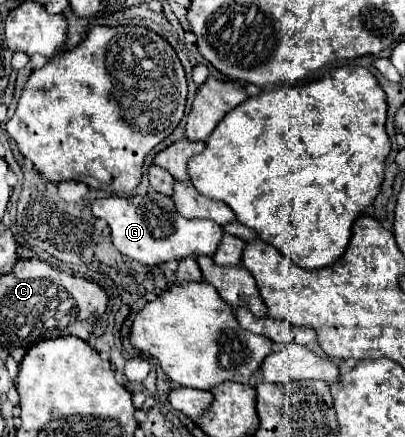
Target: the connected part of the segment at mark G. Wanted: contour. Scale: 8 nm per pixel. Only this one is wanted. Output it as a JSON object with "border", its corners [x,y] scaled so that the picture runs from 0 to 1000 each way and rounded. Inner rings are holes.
{"border":[[[368,437],[363,446],[333,451],[254,451],[235,455],[225,469],[235,497],[254,497],[274,519],[279,561],[304,584],[358,602],[358,606],[398,606],[412,597],[447,597],[477,584],[526,588],[551,524],[516,501],[457,501],[437,478],[422,451]]]}

